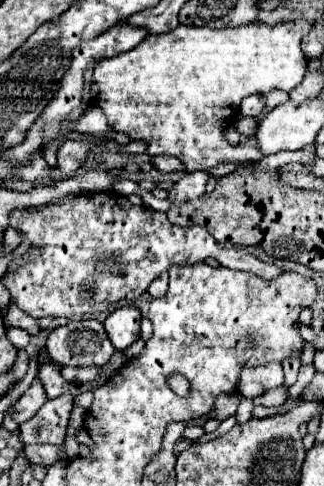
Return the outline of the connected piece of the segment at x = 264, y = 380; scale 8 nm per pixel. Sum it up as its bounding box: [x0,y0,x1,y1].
[238,362,284,398]

